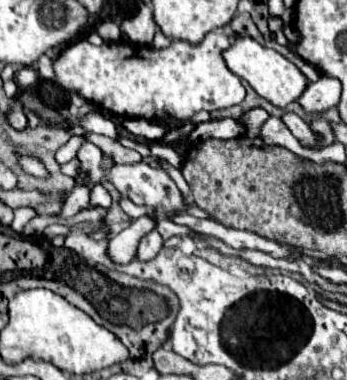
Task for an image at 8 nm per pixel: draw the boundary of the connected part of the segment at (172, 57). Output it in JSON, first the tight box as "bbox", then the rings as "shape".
{"bbox":[53,30,245,122],"shape":[[[221,30],[209,32],[197,46],[173,40],[163,50],[117,42],[93,46],[81,38],[61,52],[53,68],[65,90],[77,90],[107,112],[129,118],[143,116],[147,120],[163,120],[171,116],[183,122],[201,110],[221,110],[235,106],[245,98],[245,86],[229,72],[223,60],[223,52],[229,46],[231,40]]]}

